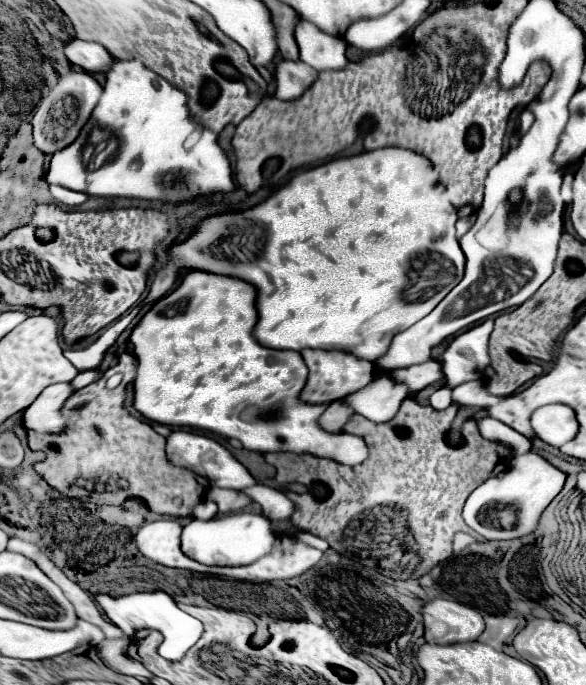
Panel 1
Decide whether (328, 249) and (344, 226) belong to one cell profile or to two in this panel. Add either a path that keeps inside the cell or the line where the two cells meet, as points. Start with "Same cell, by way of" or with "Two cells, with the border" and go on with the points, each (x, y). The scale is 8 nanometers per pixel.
Same cell, by way of (334, 244)

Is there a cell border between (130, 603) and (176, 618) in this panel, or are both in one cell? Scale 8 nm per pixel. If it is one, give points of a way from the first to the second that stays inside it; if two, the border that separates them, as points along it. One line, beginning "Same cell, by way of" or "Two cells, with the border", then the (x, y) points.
Same cell, by way of (153, 609)

